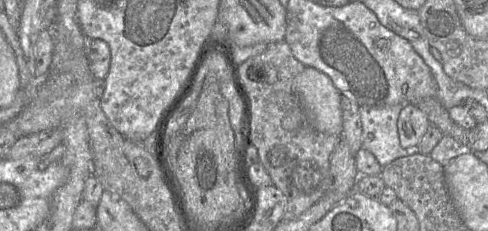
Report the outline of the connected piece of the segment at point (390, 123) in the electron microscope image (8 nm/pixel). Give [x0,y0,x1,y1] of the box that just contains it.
[359,105,417,167]

